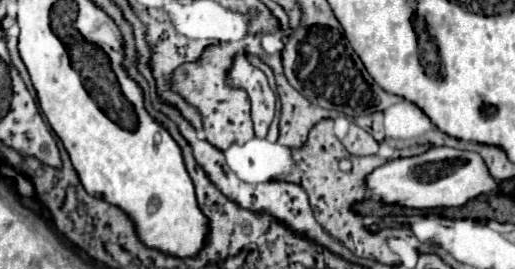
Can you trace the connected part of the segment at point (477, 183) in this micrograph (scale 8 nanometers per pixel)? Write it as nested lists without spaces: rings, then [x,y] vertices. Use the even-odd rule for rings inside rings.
[[[429,148],[413,158],[391,160],[365,176],[369,196],[379,198],[383,204],[399,204],[407,208],[439,208],[463,206],[483,192],[497,190],[497,180],[491,178],[483,158],[475,152],[455,148]]]

